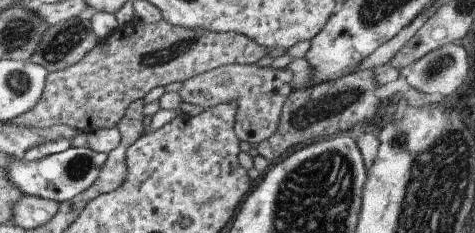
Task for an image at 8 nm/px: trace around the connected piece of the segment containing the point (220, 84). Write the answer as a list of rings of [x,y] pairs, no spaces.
[[[232,64],[186,80],[177,93],[184,103],[199,105],[204,110],[216,107],[218,104],[236,104],[235,136],[240,141],[246,141],[255,147],[262,140],[275,134],[283,103],[293,91],[290,87],[291,81],[291,73],[286,71],[286,67],[272,69],[270,66],[263,68],[255,64]]]

